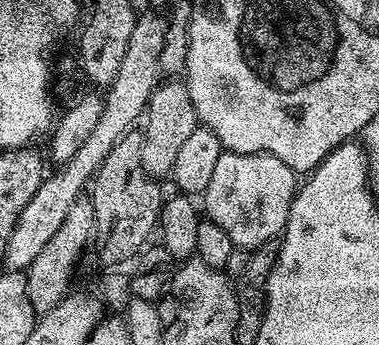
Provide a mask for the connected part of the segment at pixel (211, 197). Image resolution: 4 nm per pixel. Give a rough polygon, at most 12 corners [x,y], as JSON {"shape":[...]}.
{"shape":[[223,150],[204,216],[253,250],[281,237],[296,174]]}

